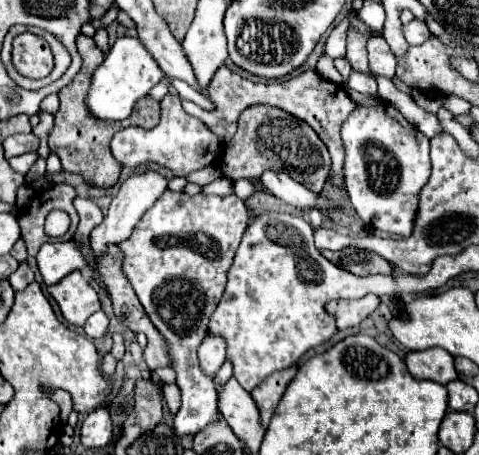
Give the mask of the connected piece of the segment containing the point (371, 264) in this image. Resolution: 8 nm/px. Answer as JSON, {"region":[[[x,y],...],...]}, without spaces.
{"region":[[[346,247],[340,251],[322,251],[322,255],[338,265],[340,269],[346,269],[354,275],[372,275],[372,273],[392,273],[392,265],[382,259],[380,255],[366,251],[366,249],[356,249],[356,247]]]}

